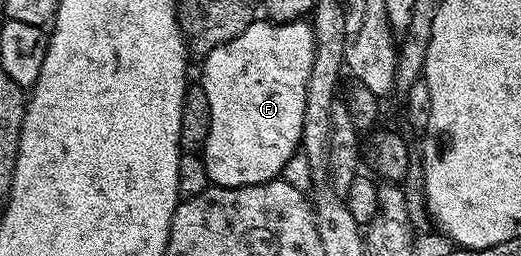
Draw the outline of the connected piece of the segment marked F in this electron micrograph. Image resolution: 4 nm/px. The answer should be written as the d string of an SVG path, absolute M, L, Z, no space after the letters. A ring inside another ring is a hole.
M267 18L256 19L248 28L241 30L237 38L217 46L205 57L202 57L203 77L201 83L205 90L205 98L209 98L211 107L211 121L209 122L209 138L202 150L202 158L205 162L208 181L217 188L240 188L241 186L253 186L264 184L270 180L282 177L285 162L293 158L295 152L300 151L301 122L305 122L305 90L309 86L309 70L313 70L313 58L315 57L315 35L310 23L306 19L297 19L287 23L272 23Z

